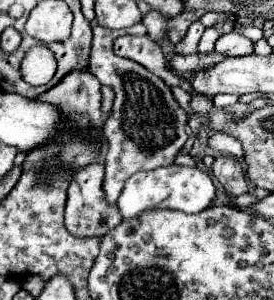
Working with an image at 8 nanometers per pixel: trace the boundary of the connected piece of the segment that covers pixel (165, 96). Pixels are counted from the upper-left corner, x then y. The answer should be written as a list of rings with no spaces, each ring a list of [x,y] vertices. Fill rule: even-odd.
[[[137,23],[129,29],[111,31],[97,25],[93,29],[93,45],[89,57],[89,71],[99,79],[101,85],[109,85],[115,91],[113,109],[103,125],[103,135],[107,141],[103,191],[109,205],[117,203],[125,181],[139,169],[157,169],[175,163],[177,153],[187,141],[185,127],[189,121],[189,115],[177,103],[171,89],[157,75],[147,71],[143,65],[113,53],[113,41],[121,35],[147,35],[147,27],[143,23]]]

